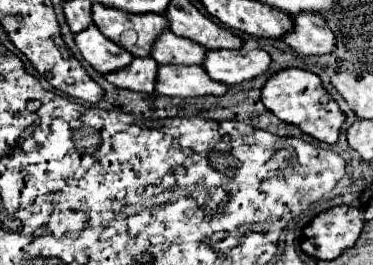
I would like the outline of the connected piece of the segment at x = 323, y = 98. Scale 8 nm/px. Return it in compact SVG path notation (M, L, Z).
M294 67L282 69L266 81L266 85L262 87L260 99L270 113L274 113L284 123L296 125L302 133L306 133L322 143L338 141L340 127L344 123L344 113L340 111L338 103L326 93L318 75L304 71L304 69L294 69Z

